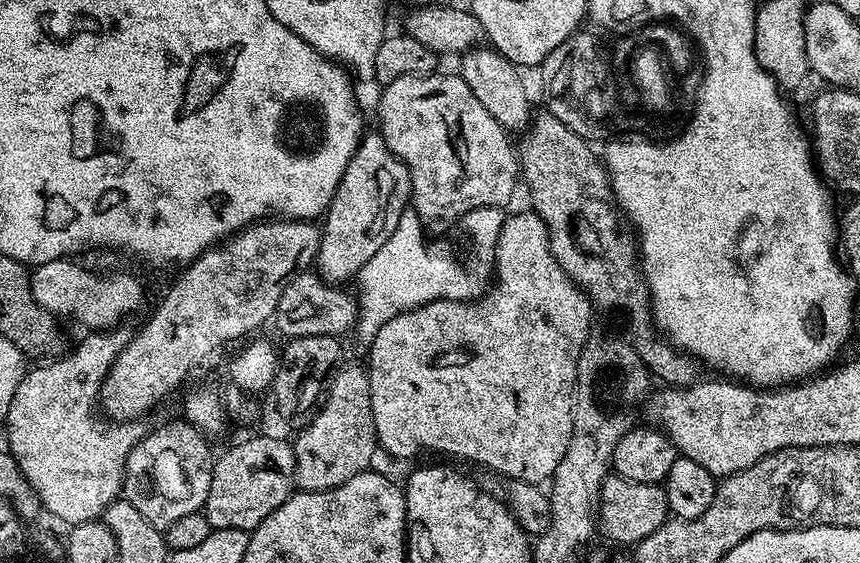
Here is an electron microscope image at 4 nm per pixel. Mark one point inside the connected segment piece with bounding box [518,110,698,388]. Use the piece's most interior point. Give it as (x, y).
(569, 187)

